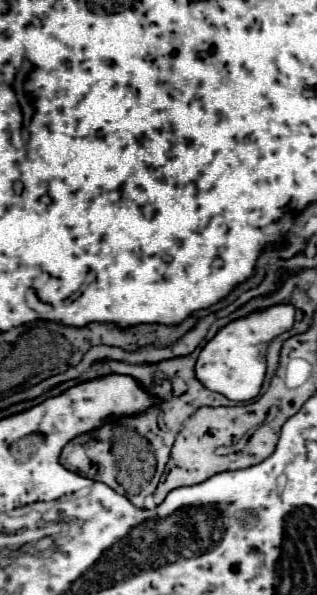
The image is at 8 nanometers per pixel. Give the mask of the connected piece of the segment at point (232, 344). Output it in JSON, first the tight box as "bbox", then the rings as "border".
{"bbox":[196,306,294,402],"border":[[[272,306],[266,312],[250,314],[246,318],[234,320],[228,326],[224,326],[200,352],[198,364],[196,364],[196,376],[198,380],[212,392],[224,394],[228,400],[234,402],[248,402],[248,398],[256,398],[256,382],[264,382],[266,376],[266,348],[268,342],[282,332],[288,332],[294,324],[294,308],[292,306]]]}

